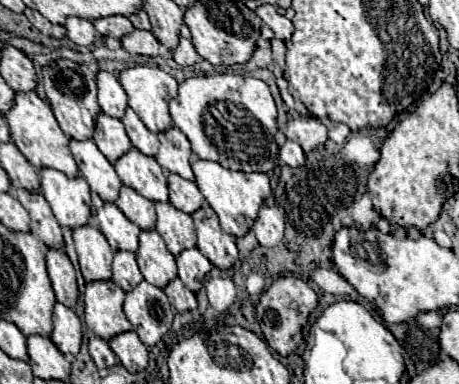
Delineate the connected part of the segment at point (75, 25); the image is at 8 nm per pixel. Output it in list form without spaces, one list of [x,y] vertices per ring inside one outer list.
[[[70,16],[64,26],[66,26],[66,30],[68,30],[66,36],[68,36],[72,42],[76,42],[78,46],[92,46],[92,44],[94,44],[94,40],[96,40],[96,28],[92,26],[90,20]]]

